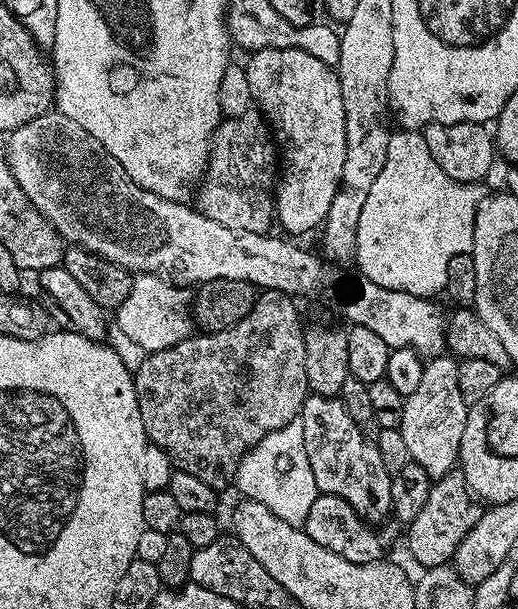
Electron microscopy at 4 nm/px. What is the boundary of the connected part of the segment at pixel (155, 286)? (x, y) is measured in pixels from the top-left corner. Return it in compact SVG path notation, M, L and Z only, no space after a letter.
M150 273L139 274L133 280L130 295L114 310L114 325L121 329L138 348L144 349L145 354L157 353L166 347L174 347L174 343L184 341L194 333L194 318L190 312L189 298L184 298L185 290L169 283Z

